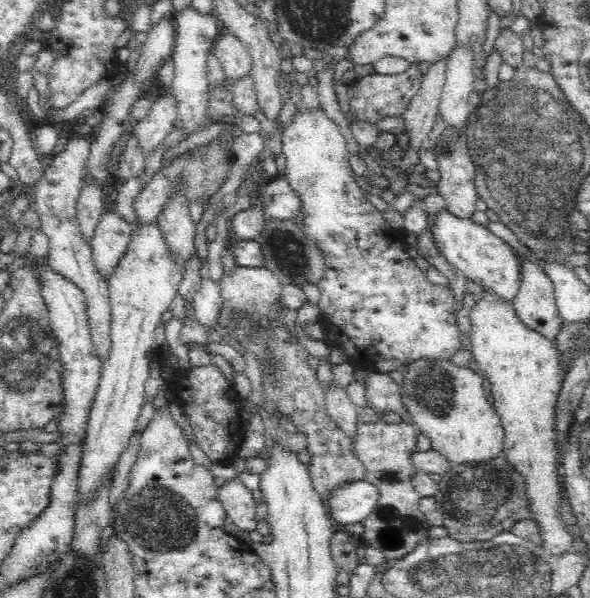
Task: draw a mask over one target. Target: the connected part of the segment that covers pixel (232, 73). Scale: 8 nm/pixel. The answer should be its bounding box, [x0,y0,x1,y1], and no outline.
[213,33,252,82]

